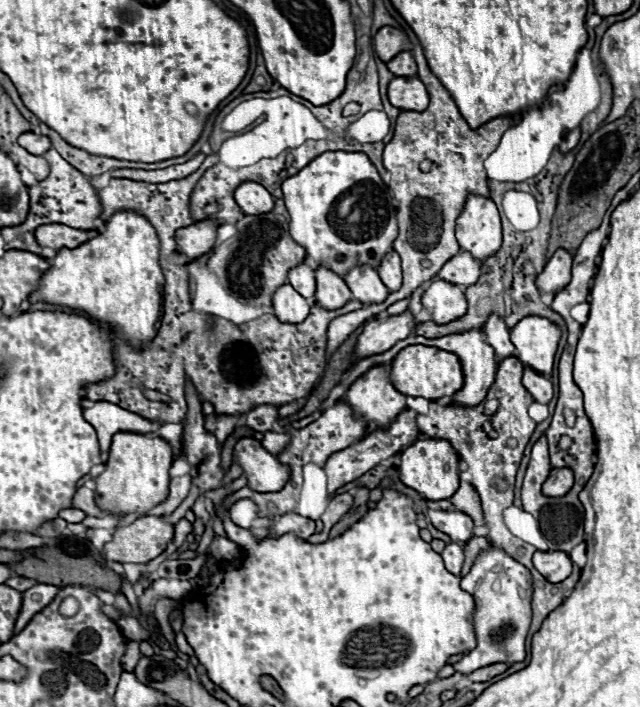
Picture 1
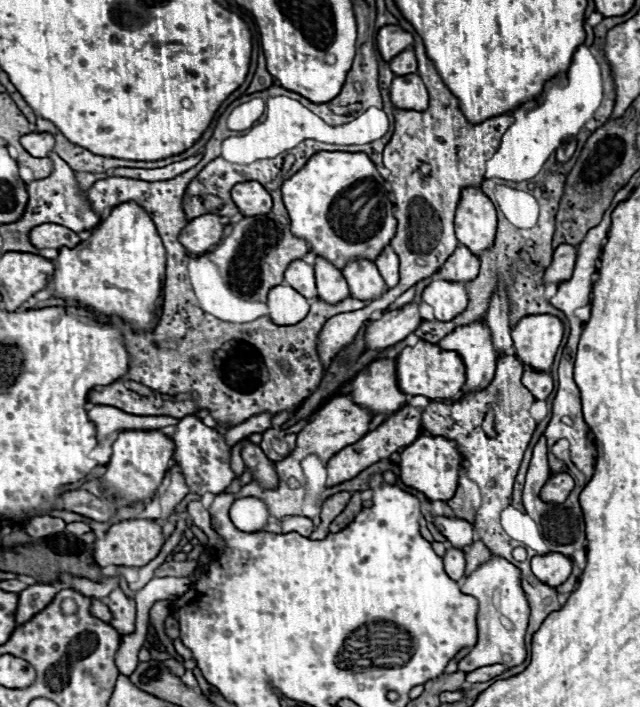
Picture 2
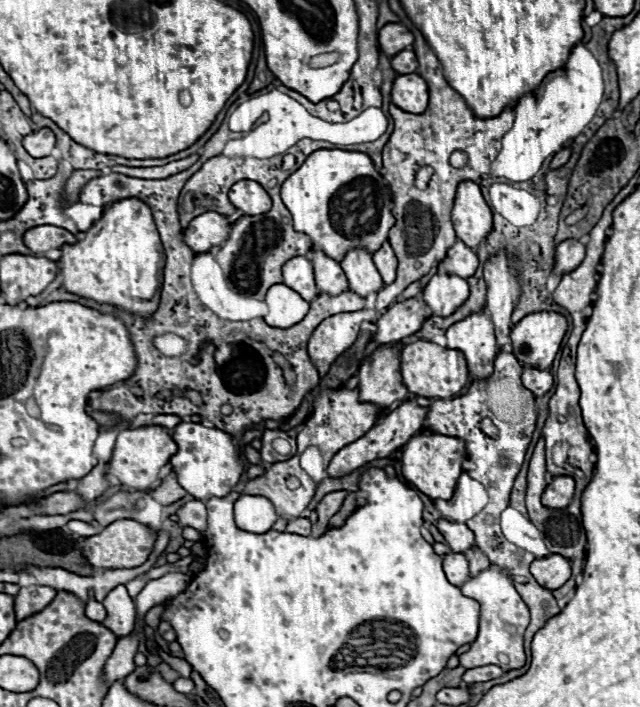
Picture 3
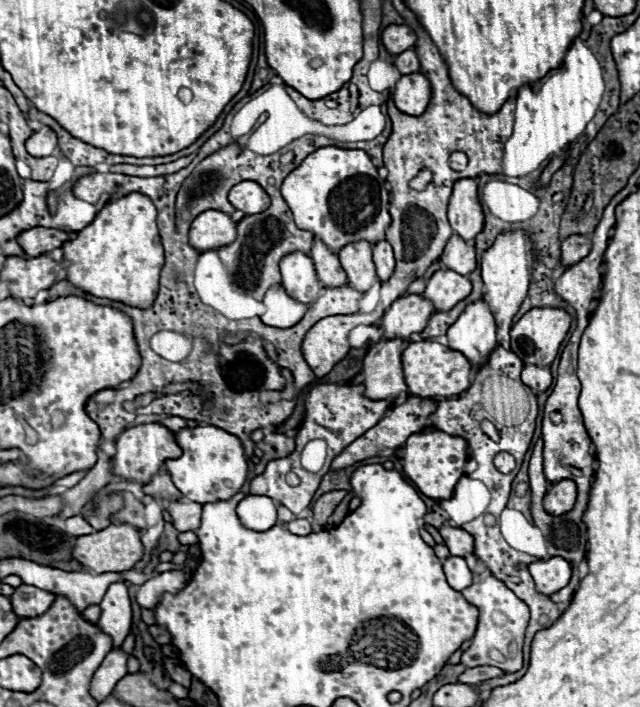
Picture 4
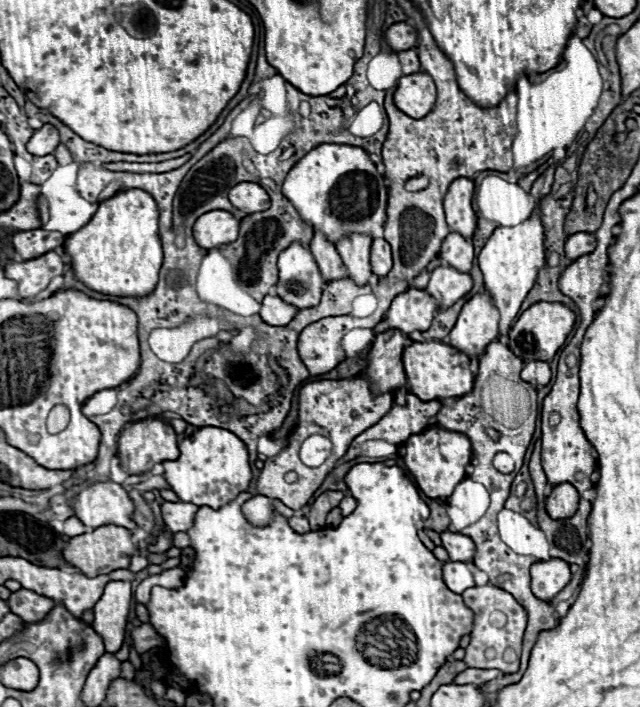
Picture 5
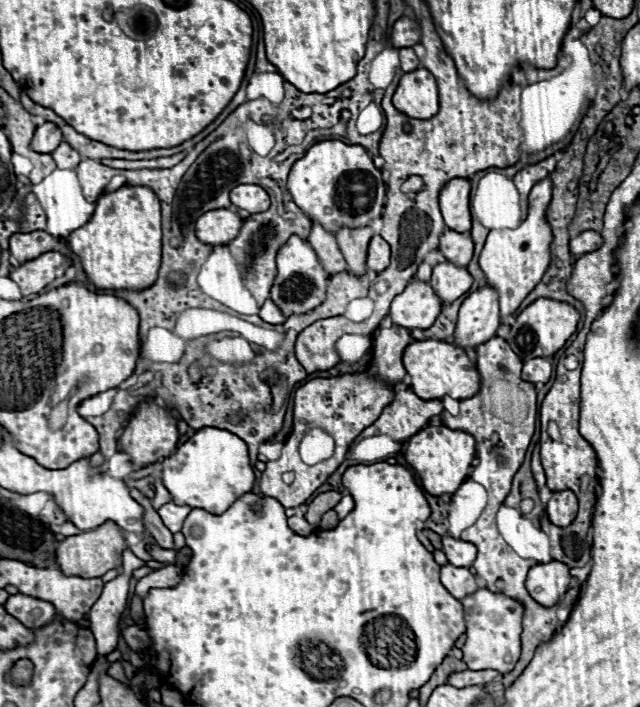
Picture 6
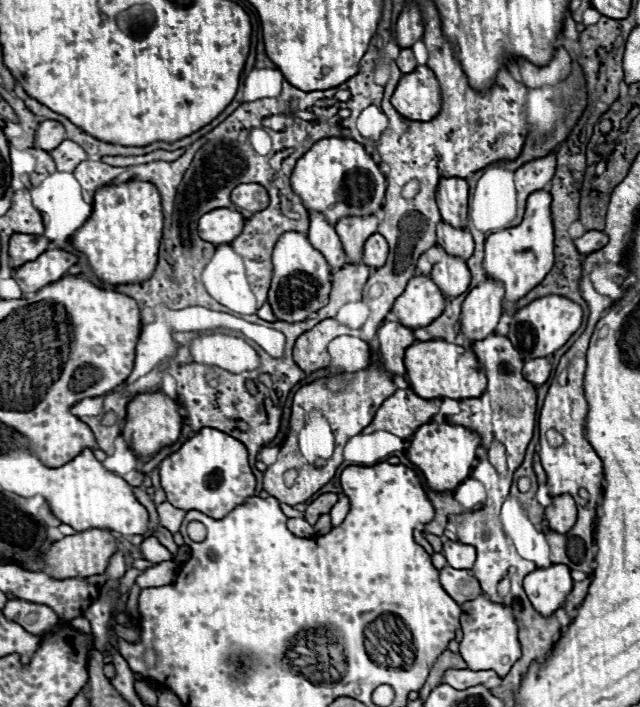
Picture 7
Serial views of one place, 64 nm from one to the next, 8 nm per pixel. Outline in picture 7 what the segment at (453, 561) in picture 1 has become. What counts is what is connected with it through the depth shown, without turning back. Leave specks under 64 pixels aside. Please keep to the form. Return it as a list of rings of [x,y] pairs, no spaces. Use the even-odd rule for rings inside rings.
[[[444,566],[440,570],[440,582],[442,582],[442,588],[458,604],[464,604],[464,600],[474,600],[476,596],[480,596],[480,584],[470,574],[470,570],[456,570],[452,566]]]

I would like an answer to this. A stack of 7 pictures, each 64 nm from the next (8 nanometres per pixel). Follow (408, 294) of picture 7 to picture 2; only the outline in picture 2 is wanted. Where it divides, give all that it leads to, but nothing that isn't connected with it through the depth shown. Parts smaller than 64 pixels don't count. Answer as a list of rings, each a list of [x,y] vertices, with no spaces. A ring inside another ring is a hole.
[[[406,304],[400,310],[386,312],[380,320],[374,320],[366,326],[364,342],[368,350],[384,350],[388,346],[394,346],[396,342],[404,340],[408,334],[412,334],[420,326],[418,306]]]

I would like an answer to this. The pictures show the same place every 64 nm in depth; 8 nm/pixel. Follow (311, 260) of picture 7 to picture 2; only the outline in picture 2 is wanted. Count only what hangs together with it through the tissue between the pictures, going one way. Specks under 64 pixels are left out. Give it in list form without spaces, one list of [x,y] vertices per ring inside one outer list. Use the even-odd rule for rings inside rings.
[[[294,260],[286,274],[284,280],[288,286],[292,286],[296,292],[300,292],[304,298],[316,298],[316,284],[314,284],[314,268],[306,264],[304,260]]]

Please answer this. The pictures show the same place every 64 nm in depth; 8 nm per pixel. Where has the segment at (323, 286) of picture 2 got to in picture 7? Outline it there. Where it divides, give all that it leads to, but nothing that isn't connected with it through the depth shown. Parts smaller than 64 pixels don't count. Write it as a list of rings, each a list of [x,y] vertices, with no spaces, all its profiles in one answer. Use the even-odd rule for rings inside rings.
[[[310,214],[308,240],[328,260],[328,266],[332,268],[332,272],[346,266],[346,254],[342,250],[342,242],[334,226],[330,226],[322,214]]]

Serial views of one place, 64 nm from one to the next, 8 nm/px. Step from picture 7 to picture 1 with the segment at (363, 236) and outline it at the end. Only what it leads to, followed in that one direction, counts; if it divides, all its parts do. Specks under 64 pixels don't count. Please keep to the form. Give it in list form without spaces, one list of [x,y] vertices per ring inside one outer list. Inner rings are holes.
[[[370,266],[352,268],[346,276],[346,284],[352,290],[352,296],[362,304],[380,304],[388,298],[388,288],[382,284],[378,272]]]

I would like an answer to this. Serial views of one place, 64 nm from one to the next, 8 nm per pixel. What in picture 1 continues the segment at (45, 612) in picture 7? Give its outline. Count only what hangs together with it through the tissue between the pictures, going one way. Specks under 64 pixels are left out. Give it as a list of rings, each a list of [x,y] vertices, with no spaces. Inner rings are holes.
[[[36,584],[32,588],[28,588],[24,592],[24,602],[22,602],[22,610],[20,610],[20,616],[16,620],[16,630],[14,634],[18,634],[30,620],[34,614],[38,614],[42,608],[46,608],[54,596],[58,594],[58,586],[50,586],[50,584]]]

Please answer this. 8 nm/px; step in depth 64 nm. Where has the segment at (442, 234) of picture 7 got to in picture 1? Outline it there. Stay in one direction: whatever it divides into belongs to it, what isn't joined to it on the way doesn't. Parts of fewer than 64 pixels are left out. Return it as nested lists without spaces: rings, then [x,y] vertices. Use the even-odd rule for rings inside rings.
[[[460,252],[442,266],[436,278],[456,284],[464,290],[468,288],[468,284],[476,284],[476,280],[480,278],[480,262],[474,260],[468,252]]]

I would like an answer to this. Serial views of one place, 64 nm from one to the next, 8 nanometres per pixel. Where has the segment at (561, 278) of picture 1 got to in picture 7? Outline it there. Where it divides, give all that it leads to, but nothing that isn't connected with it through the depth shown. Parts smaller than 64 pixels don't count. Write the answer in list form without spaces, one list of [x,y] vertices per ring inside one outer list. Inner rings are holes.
[[[588,230],[586,234],[582,234],[580,238],[574,240],[574,246],[580,254],[590,254],[590,252],[596,252],[600,250],[602,246],[606,246],[608,242],[608,236],[604,232],[598,232],[598,230]]]

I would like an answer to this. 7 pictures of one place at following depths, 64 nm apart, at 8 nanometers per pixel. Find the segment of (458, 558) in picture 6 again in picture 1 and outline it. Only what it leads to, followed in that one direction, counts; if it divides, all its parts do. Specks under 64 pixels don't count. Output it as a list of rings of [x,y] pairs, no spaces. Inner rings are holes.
[[[426,510],[426,514],[430,516],[432,524],[448,534],[452,540],[458,540],[458,542],[466,542],[472,538],[472,528],[474,528],[474,522],[468,514],[460,512],[460,510]]]

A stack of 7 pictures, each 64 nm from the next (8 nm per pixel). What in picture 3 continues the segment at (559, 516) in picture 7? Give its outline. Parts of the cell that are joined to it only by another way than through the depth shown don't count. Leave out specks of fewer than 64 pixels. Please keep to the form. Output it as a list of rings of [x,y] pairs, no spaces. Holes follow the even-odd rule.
[[[556,476],[550,480],[542,494],[542,504],[546,508],[566,508],[574,494],[574,480],[570,476]]]

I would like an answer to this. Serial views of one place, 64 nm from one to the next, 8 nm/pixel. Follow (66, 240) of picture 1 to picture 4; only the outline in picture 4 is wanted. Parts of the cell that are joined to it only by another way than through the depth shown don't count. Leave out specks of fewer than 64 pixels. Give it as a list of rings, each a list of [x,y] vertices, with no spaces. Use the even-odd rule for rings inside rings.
[[[30,228],[18,236],[18,244],[24,248],[24,252],[30,258],[42,256],[54,248],[60,248],[66,240],[70,240],[68,232],[56,230],[56,228]]]

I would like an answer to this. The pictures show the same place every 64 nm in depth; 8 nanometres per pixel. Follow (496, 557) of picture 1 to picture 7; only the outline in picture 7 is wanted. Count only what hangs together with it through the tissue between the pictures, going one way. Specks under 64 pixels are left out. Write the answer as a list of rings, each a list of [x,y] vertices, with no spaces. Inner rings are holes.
[[[480,594],[474,600],[462,604],[462,632],[464,638],[460,642],[460,654],[466,660],[468,668],[484,668],[496,670],[500,678],[504,678],[514,662],[520,658],[520,644],[518,644],[518,628],[516,628],[516,610],[514,606],[496,604],[488,596]]]

